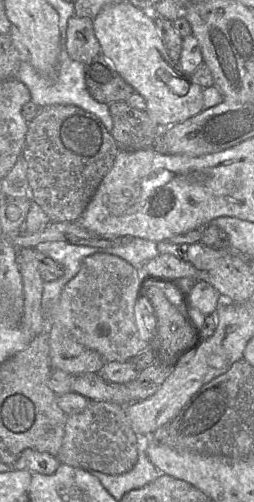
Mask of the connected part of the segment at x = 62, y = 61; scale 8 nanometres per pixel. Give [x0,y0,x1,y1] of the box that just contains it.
[16,48,113,131]

